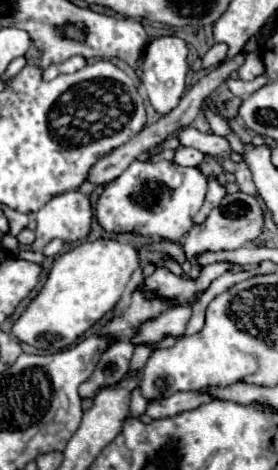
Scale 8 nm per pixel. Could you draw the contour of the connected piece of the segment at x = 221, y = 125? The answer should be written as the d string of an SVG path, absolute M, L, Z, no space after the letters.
M208 104L204 106L204 118L206 118L206 122L210 124L210 128L212 128L214 134L218 134L218 136L228 136L228 134L232 134L230 122L224 120L224 118L220 118L212 108L208 108Z

